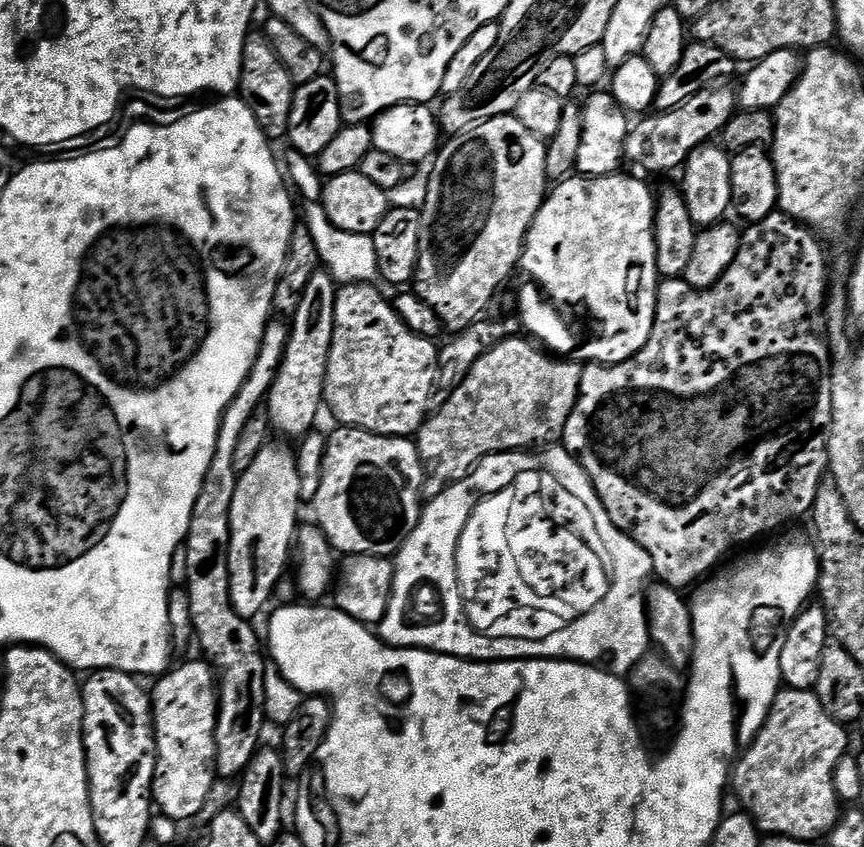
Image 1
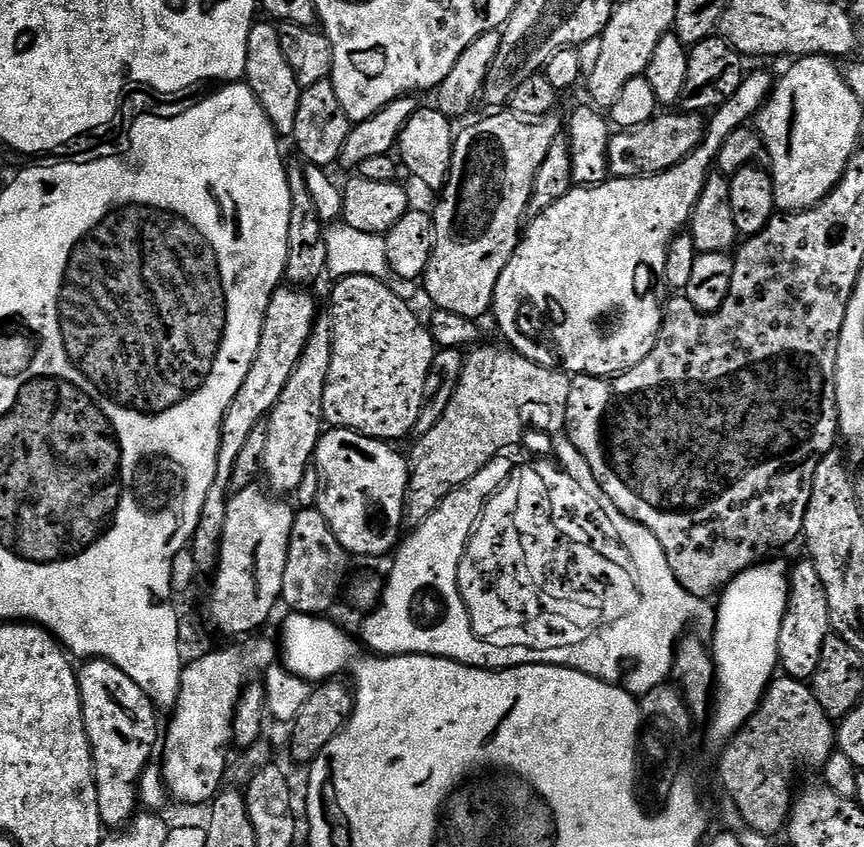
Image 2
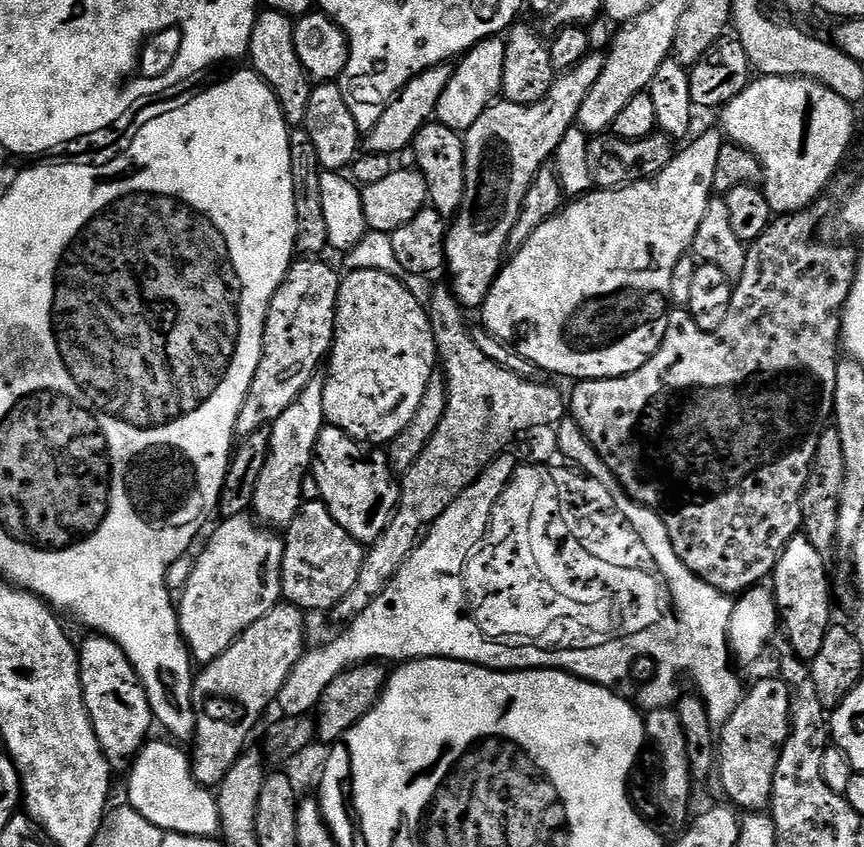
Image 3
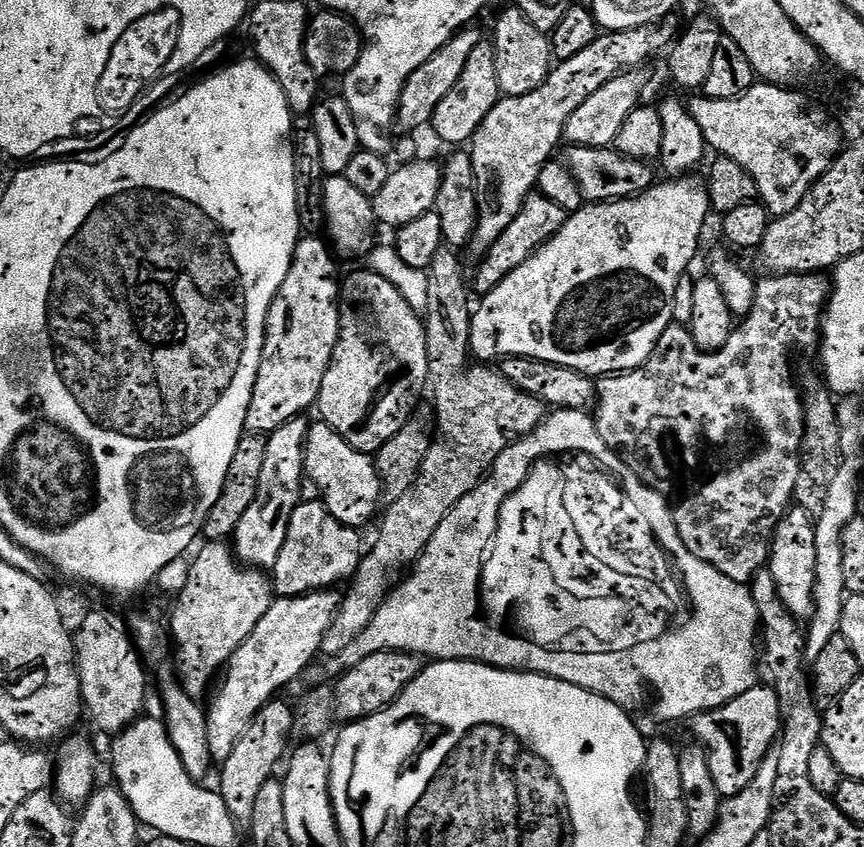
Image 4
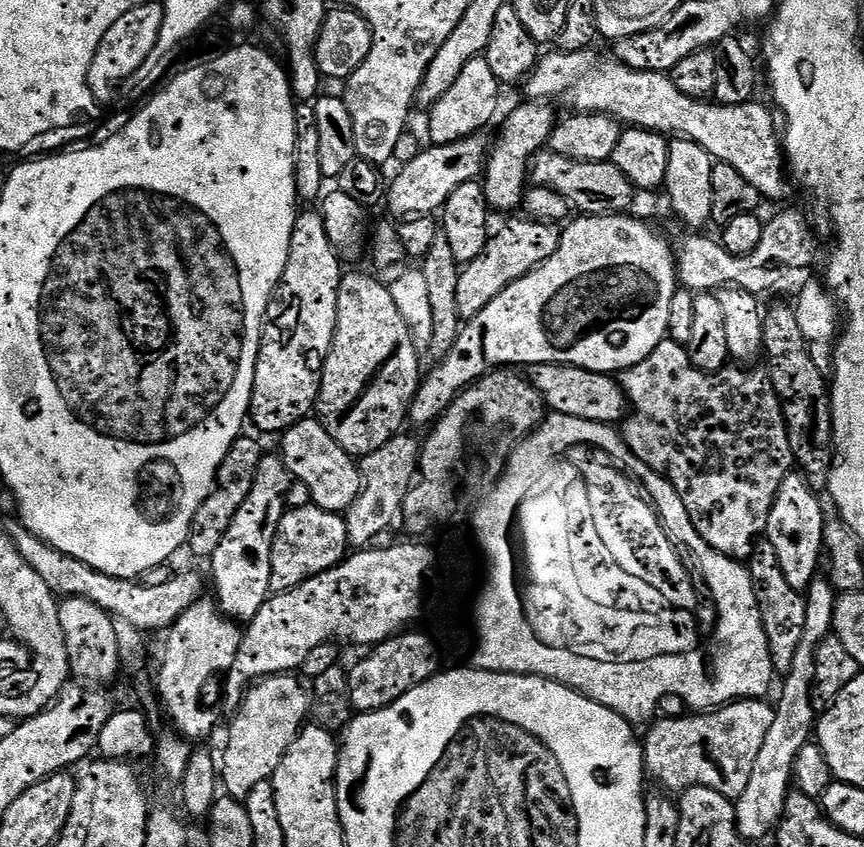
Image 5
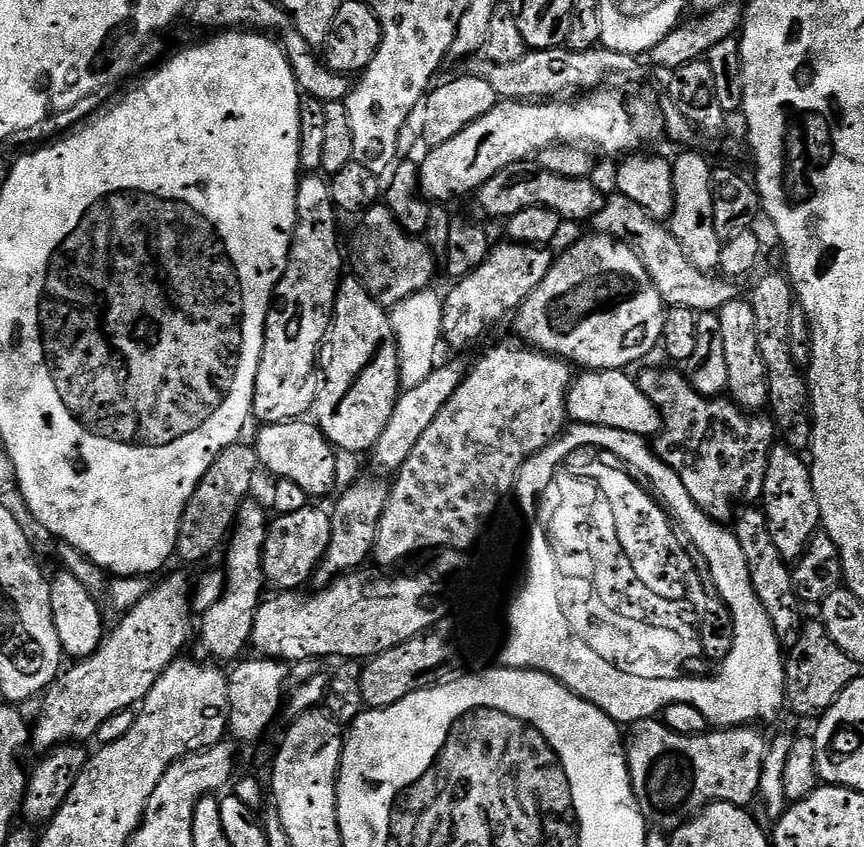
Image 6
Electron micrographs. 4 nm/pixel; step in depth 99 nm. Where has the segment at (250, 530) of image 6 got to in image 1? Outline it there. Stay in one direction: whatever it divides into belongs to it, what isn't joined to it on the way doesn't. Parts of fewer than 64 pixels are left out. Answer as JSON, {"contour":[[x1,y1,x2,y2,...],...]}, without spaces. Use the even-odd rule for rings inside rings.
{"contour":[[323,270,313,272,298,310,290,318,288,341,278,374,268,391,266,407,273,429,284,436,303,438,317,427,316,415,324,404,324,383,330,362,330,346,334,338,334,306,338,285,332,275]]}

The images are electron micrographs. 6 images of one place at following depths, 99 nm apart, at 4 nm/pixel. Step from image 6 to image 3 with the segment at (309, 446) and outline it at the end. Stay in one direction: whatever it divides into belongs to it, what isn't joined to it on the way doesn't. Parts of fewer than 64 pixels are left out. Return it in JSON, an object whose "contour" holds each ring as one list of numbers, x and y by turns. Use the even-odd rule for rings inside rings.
{"contour":[[331,426,322,429,316,443,314,479,320,499,338,526,342,526,342,530,349,532,365,546,371,545,386,530,400,502,398,480,389,457,383,451,365,446]]}

